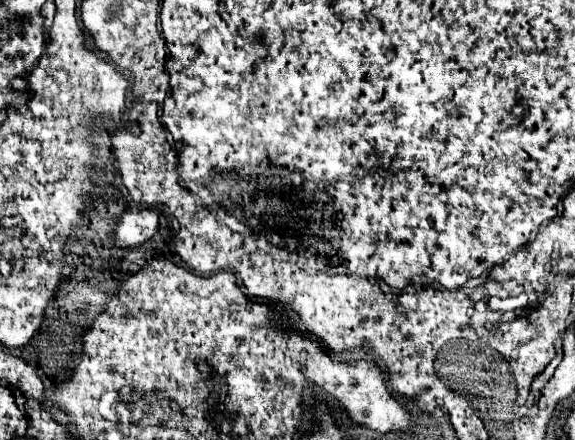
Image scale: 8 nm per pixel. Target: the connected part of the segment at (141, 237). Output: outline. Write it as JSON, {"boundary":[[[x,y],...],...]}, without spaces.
{"boundary":[[[151,209],[123,213],[115,229],[115,241],[121,247],[137,247],[148,241],[159,229],[159,214]]]}

